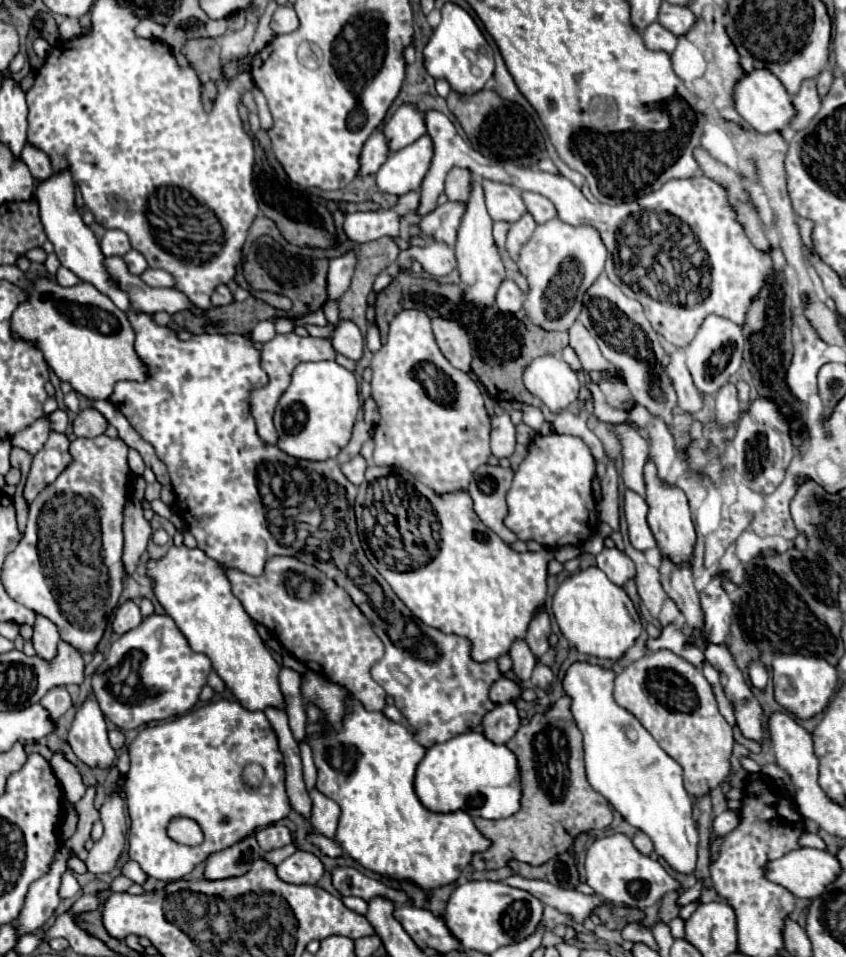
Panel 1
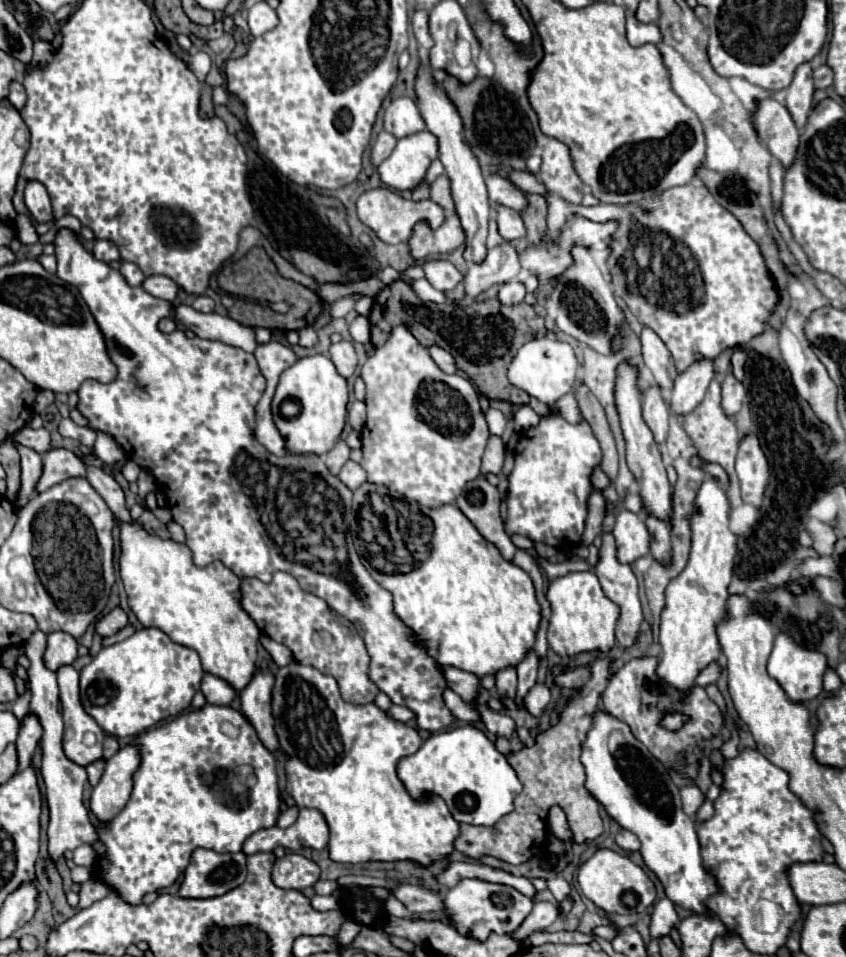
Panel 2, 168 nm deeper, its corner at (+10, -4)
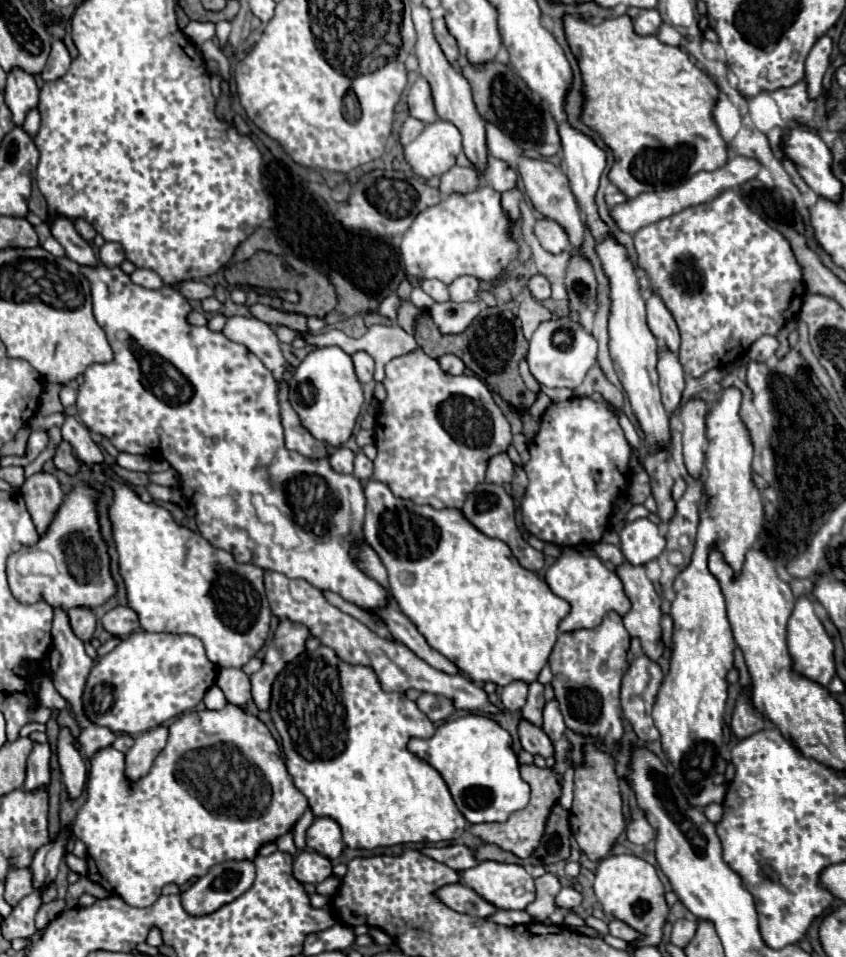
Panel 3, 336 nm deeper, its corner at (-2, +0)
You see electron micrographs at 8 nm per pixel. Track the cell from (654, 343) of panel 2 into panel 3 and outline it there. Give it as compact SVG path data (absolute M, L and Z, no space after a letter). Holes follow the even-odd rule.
M652 292L648 296L648 300L646 300L646 312L648 312L648 326L650 326L652 334L658 338L658 342L664 344L664 346L668 346L670 350L678 352L678 348L680 348L678 326L674 322L674 316L666 308L664 300L656 292Z

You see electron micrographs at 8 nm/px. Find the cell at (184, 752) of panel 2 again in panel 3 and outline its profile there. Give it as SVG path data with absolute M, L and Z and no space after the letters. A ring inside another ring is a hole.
M228 704L218 712L194 710L176 718L170 724L166 748L154 760L154 768L144 778L128 782L124 776L114 776L114 748L108 746L98 750L90 760L88 798L80 808L72 830L72 834L86 844L88 878L110 894L120 896L130 906L152 906L166 884L174 882L182 886L200 878L220 862L254 860L266 842L284 836L308 808L306 796L292 784L282 752L270 730L256 716L246 714L234 704Z

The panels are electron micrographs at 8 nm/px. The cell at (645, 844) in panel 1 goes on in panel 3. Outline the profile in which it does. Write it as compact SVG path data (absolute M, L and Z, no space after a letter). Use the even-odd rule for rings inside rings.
M640 818L640 820L632 820L626 826L626 834L628 834L628 840L632 844L648 844L650 840L654 840L656 832L646 818Z

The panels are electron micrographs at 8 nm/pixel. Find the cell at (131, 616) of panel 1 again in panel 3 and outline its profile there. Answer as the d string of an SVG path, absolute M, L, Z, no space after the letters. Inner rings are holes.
M116 606L110 612L104 614L102 618L102 626L112 634L112 636L120 636L126 638L130 636L134 630L138 630L138 616L132 608L128 606Z

